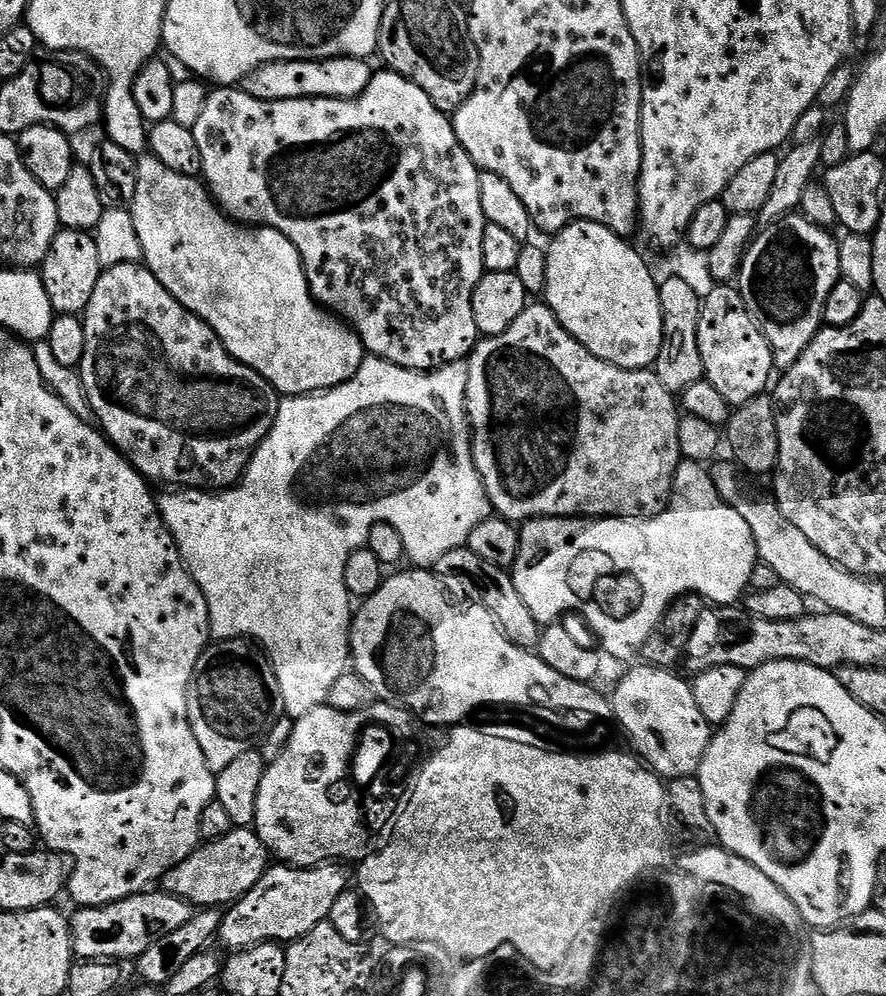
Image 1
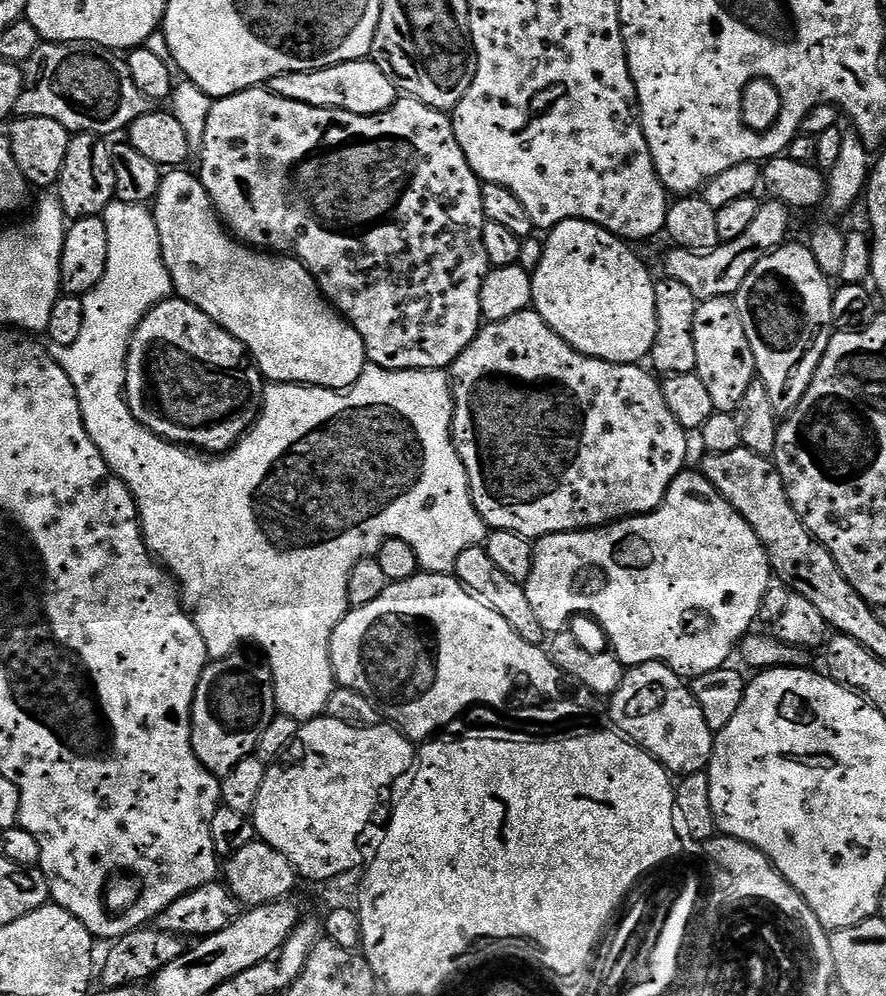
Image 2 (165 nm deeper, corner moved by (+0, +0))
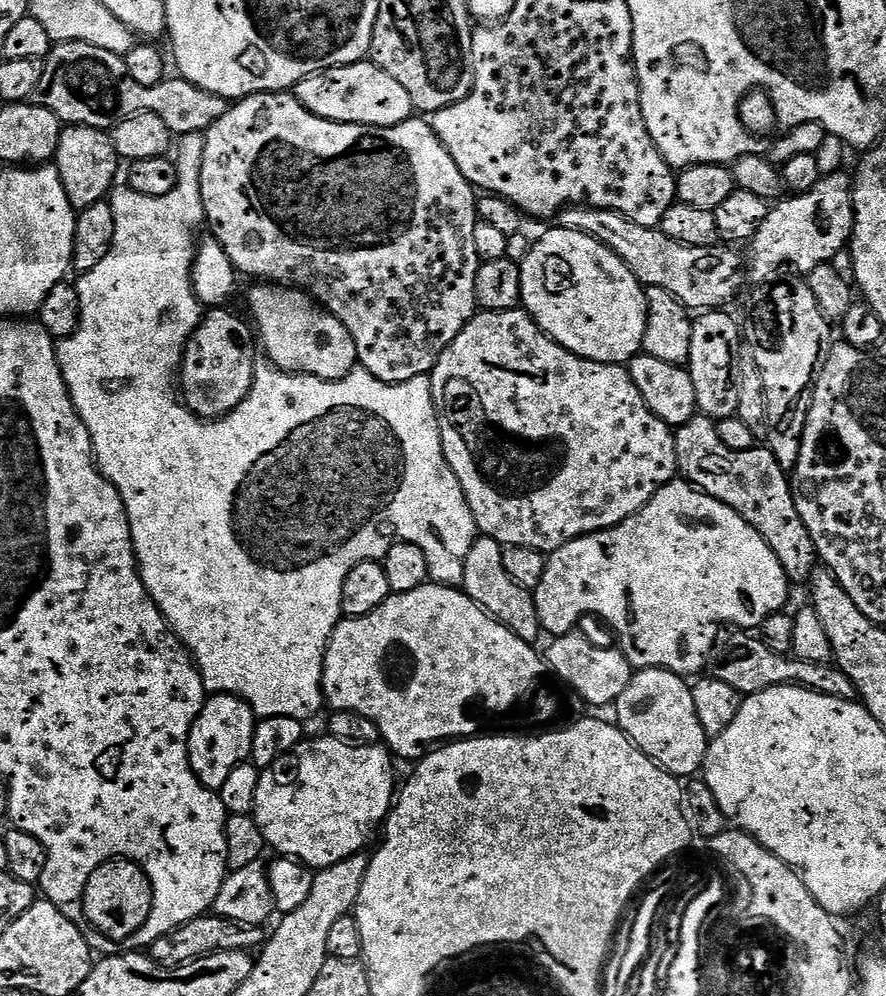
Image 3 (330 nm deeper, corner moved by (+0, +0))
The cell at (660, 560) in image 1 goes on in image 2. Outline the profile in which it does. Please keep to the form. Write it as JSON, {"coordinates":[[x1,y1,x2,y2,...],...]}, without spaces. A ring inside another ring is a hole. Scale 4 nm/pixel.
{"coordinates":[[685,470,679,472,674,478,674,482,668,487,668,493,664,496,664,501,644,516,629,516,626,520,617,520,602,528,590,528,583,532,559,532,549,536,541,536,535,541,532,550,532,569,530,578,523,581,526,590,526,598,530,598,530,607,534,609,534,614,538,617,538,622,542,622,545,633,555,634,565,627,564,624,571,616,576,616,579,612,585,612,588,616,593,616,598,623,604,627,604,632,608,635,611,651,626,666,638,664,666,664,677,676,685,681,691,682,702,674,710,674,710,670,718,670,729,663,728,660,737,651,738,645,745,636,749,635,752,623,757,623,762,598,766,598,766,590,773,583,772,568,768,564,768,555,754,530,734,510,726,498,722,498,719,490,704,477,699,470],[687,612,705,612,712,619,713,628,709,632,676,632,676,616,684,616]]}

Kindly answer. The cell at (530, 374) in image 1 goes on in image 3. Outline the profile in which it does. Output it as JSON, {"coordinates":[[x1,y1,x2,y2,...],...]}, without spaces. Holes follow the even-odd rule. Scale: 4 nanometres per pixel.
{"coordinates":[[519,307,505,312,477,311,458,334,458,338,454,338,454,342,450,342,448,349,438,358,431,370,430,379,446,462,462,486,477,529,483,535,497,540,501,546,530,546,539,552,551,554,577,536,586,536,589,532,600,532,603,528,621,524,642,510,642,506,650,503,659,488,677,479,675,431,666,422,662,422,662,418,658,418,650,406,646,406,646,398,638,394,638,386,634,386,634,378,630,378,627,367,623,364,583,360,581,356,575,356,549,338,531,316]]}

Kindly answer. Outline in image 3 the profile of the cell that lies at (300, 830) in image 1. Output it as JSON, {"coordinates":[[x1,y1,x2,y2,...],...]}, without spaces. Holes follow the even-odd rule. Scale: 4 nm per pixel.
{"coordinates":[[323,734,317,740,305,738,300,741,298,746,294,746,294,750,290,750,286,754,282,754,282,758,278,758,268,768,263,769,260,774,260,781,258,782,258,794,256,795,256,806,254,815,258,826,264,835,265,845,269,849,272,848,284,858,291,858,294,860,301,860,313,870,321,868,329,868,338,862,342,862,346,858,363,853,364,847,368,844,368,839,372,836,372,831,379,829,381,824,387,819,389,812,392,810,394,797,398,792,398,780,396,784,396,768,394,757,387,747,380,744,349,744,347,740,335,740,331,734]]}

